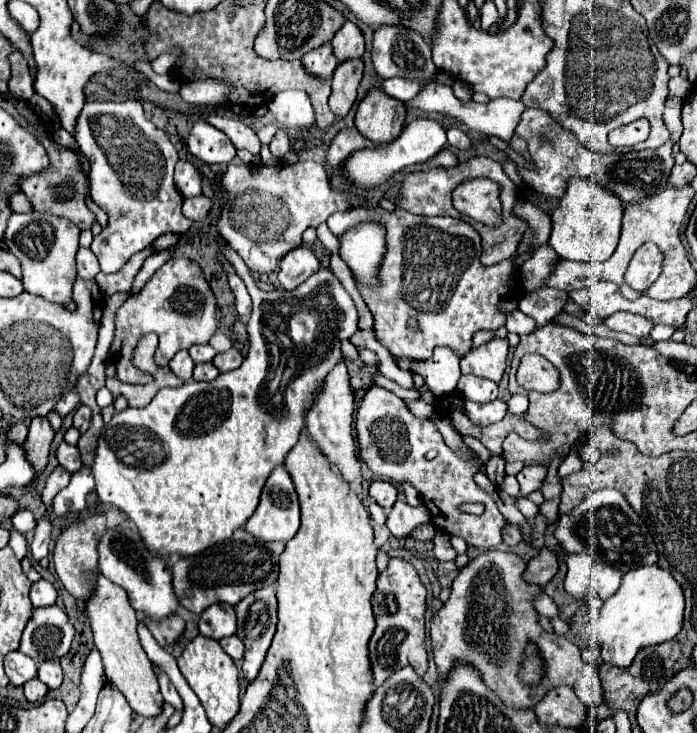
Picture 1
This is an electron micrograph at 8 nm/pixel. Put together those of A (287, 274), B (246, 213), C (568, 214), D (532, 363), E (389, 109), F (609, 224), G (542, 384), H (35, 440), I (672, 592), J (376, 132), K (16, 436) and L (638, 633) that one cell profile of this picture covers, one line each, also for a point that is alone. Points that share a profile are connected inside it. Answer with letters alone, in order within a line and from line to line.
A
B
C F
D G
E J
H
I L
K

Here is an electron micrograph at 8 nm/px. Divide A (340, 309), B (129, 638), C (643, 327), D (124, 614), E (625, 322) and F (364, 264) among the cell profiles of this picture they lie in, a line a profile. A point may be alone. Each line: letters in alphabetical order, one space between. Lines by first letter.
A
B D
C E
F

